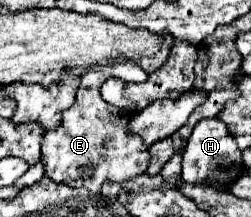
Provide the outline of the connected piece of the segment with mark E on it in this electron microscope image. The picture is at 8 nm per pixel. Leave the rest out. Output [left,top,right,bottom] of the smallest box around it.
[41,64,149,192]

